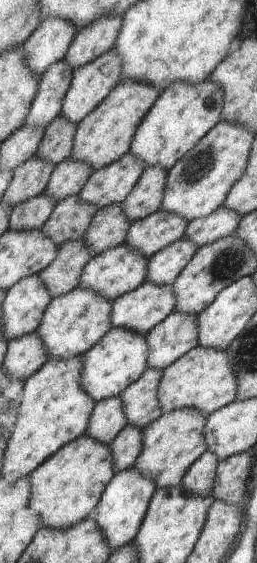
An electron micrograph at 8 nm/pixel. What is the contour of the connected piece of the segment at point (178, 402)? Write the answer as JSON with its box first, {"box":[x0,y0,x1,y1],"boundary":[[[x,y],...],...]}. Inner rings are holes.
{"box":[158,346,239,416],"boundary":[[[203,346],[191,348],[162,371],[158,395],[164,413],[189,408],[198,409],[208,416],[228,403],[234,403],[239,394],[236,372],[225,349]]]}

